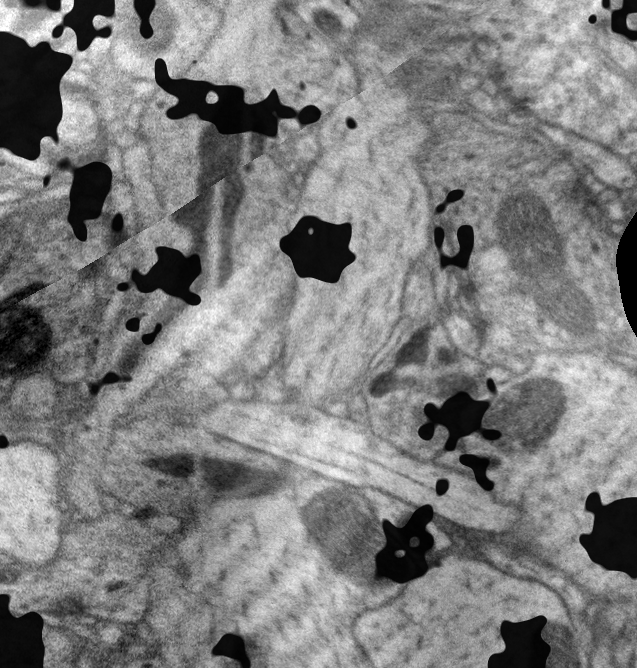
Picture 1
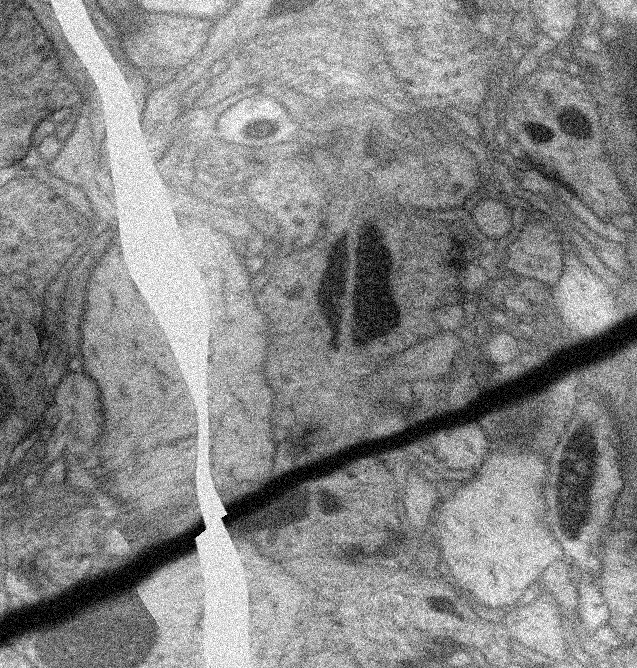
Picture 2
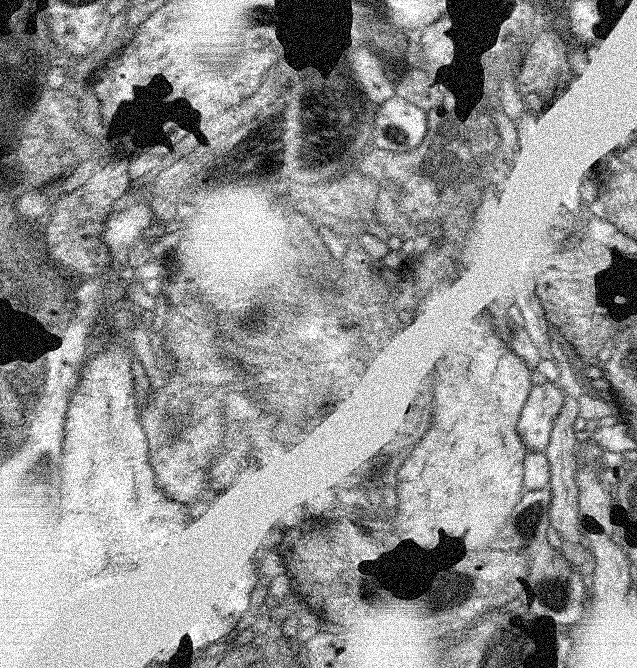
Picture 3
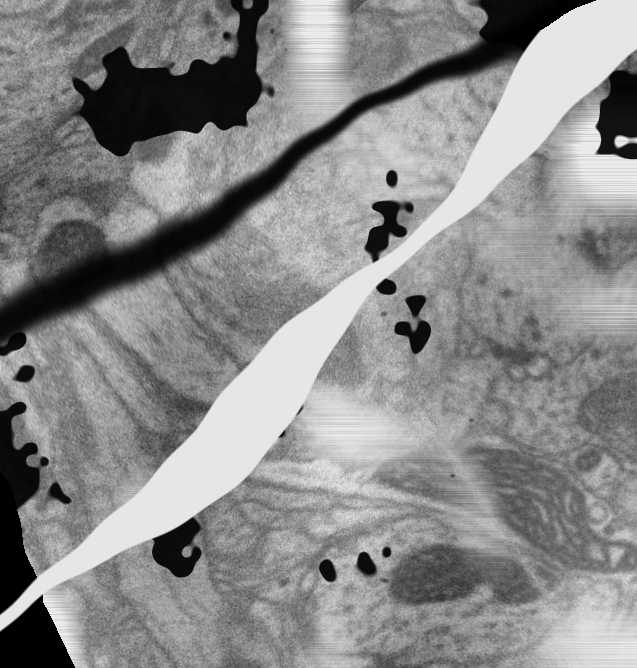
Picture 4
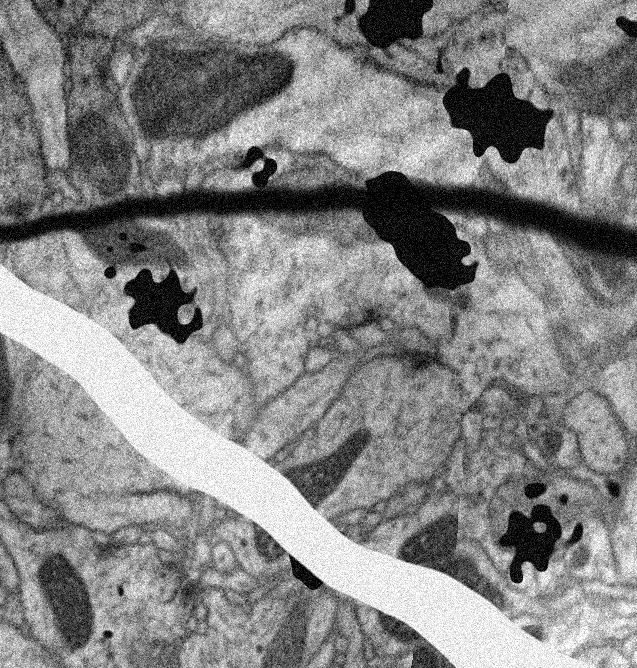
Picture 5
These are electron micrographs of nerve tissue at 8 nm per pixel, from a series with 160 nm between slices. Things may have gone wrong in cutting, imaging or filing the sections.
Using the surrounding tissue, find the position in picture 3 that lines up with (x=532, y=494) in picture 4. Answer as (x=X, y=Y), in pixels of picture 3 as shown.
(x=339, y=119)

